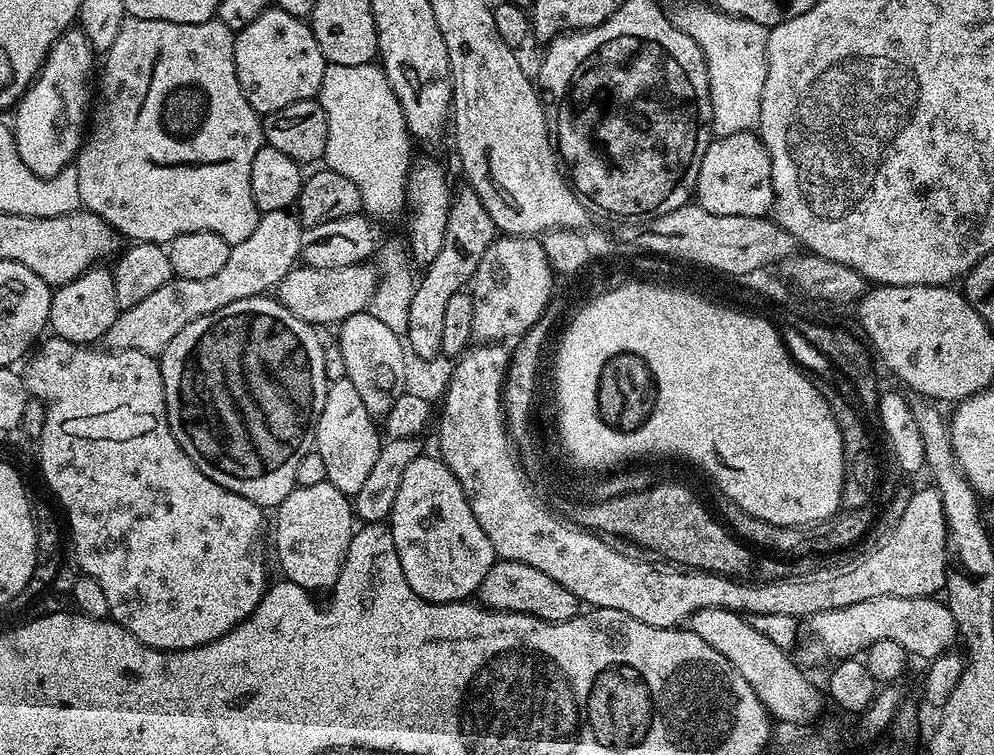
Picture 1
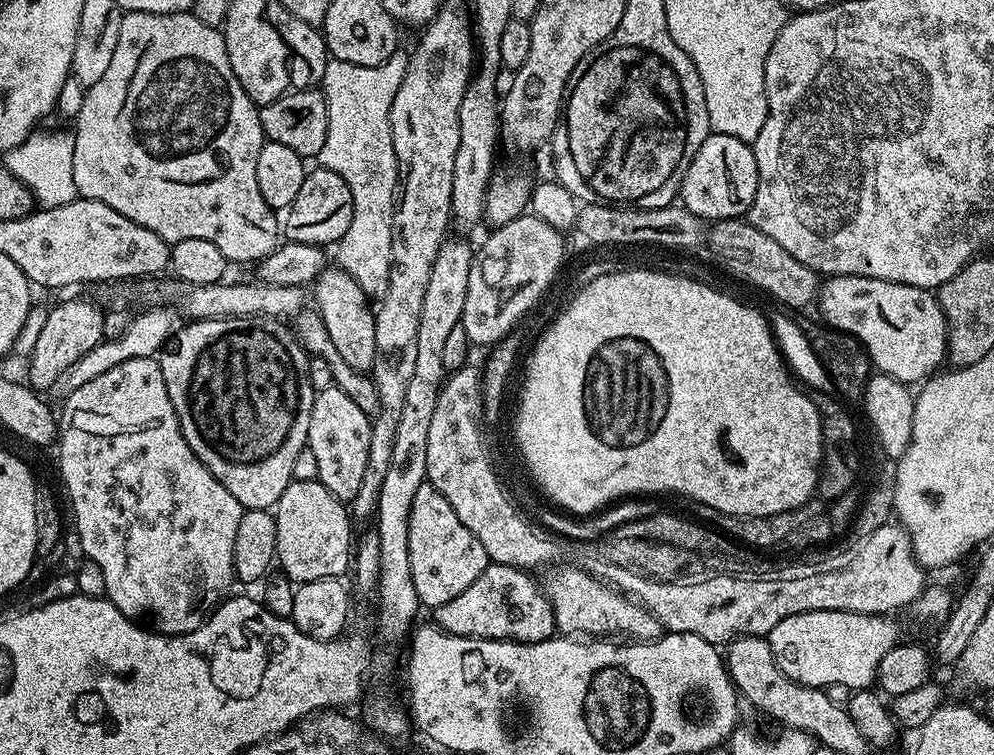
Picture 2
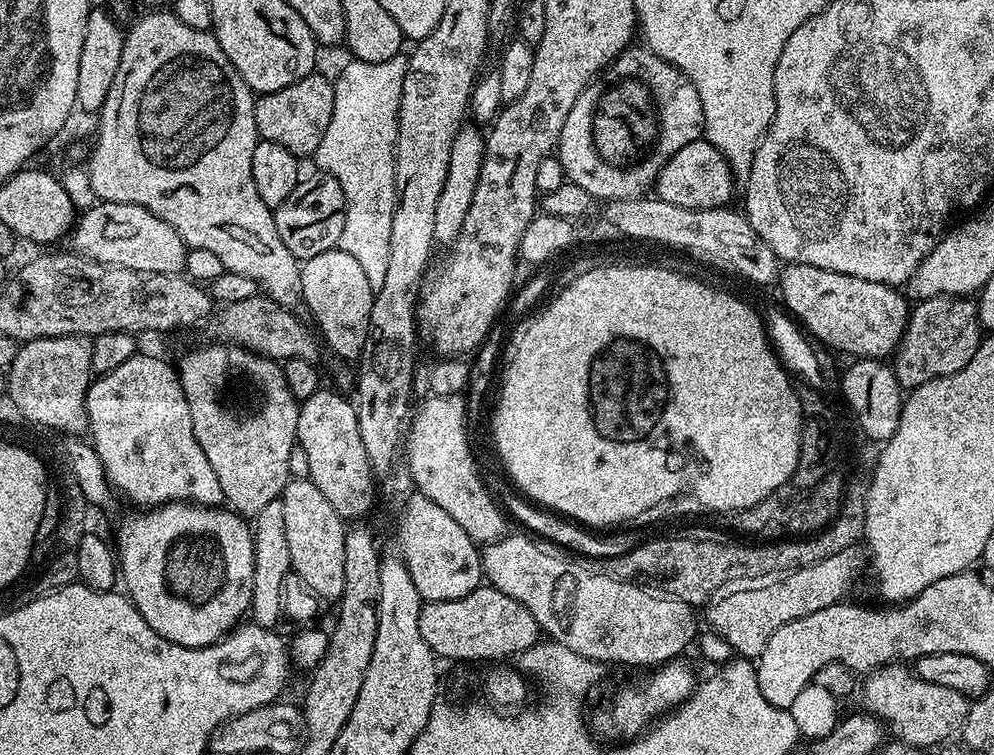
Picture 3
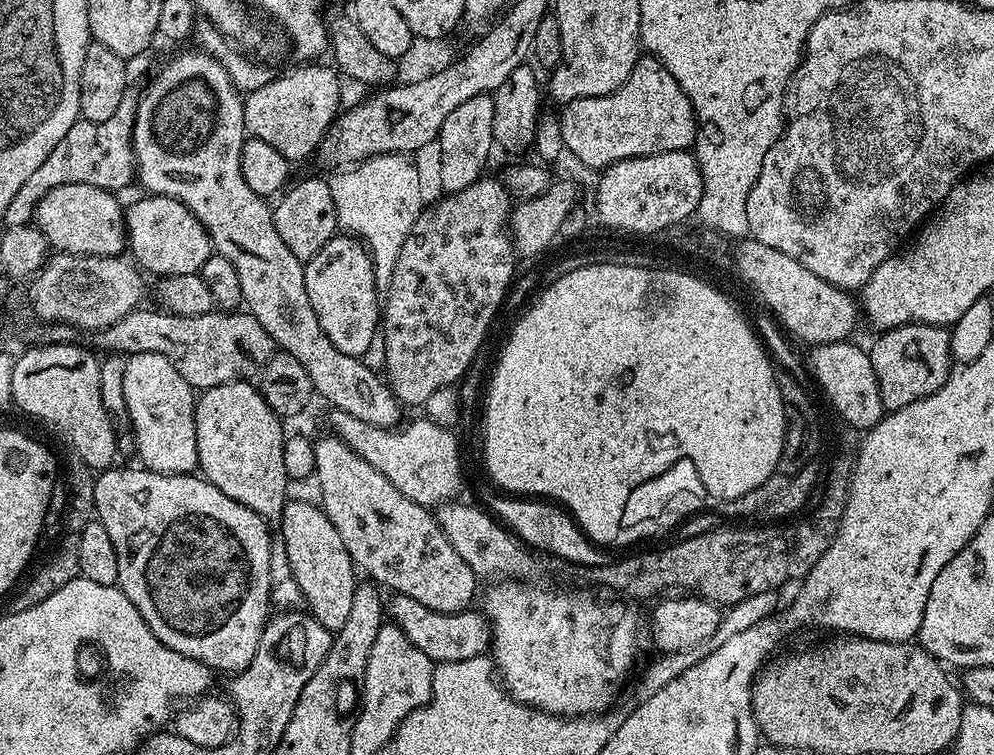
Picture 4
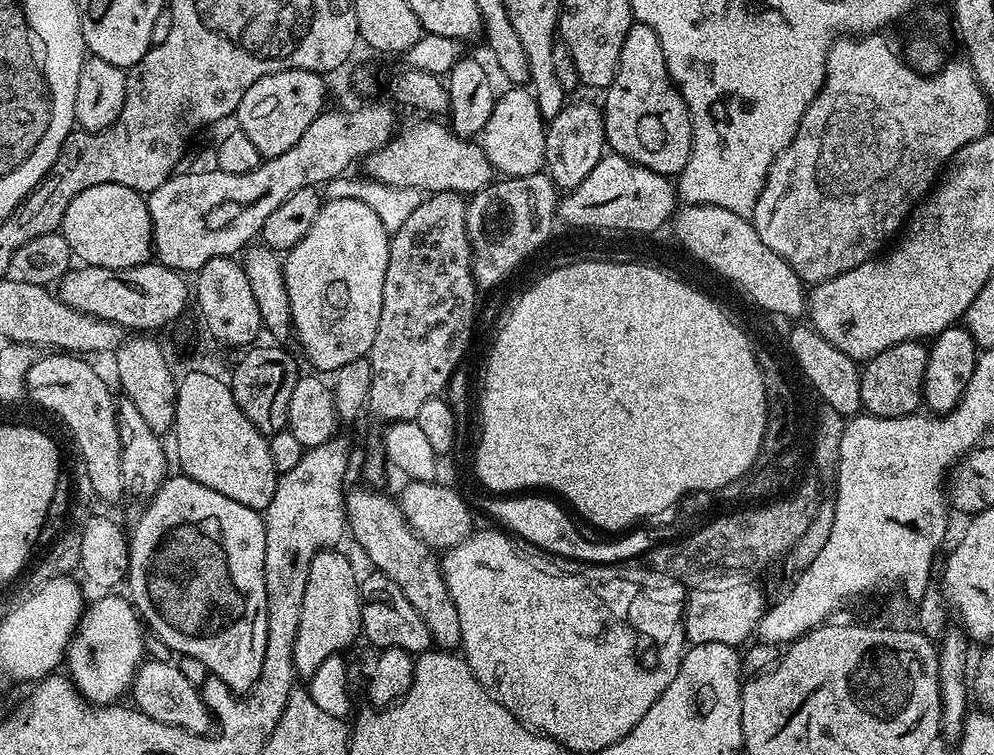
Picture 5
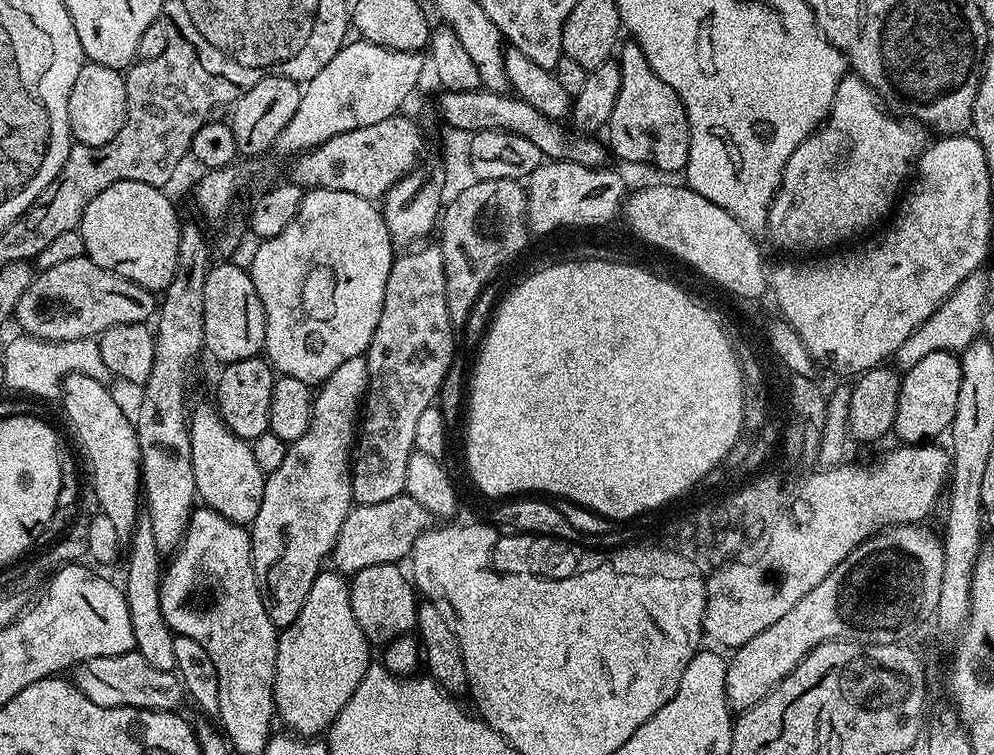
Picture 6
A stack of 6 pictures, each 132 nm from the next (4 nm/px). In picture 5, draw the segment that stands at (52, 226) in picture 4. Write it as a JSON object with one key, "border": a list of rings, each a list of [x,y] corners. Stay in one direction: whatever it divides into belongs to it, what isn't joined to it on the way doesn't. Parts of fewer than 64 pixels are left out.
{"border":[[[117,184],[90,186],[66,206],[62,231],[77,261],[94,268],[133,268],[154,256],[152,219],[141,193]]]}

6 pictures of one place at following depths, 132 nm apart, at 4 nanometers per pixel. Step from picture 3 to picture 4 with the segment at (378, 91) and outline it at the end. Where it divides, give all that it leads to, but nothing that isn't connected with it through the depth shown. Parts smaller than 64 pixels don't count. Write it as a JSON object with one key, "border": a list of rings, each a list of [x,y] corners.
{"border":[[[404,154],[391,156],[372,156],[369,160],[361,160],[347,170],[340,170],[336,177],[328,180],[330,194],[334,194],[334,210],[336,222],[341,233],[356,237],[372,257],[374,278],[377,292],[387,293],[390,278],[394,278],[394,262],[398,260],[398,253],[402,250],[402,242],[406,242],[406,234],[420,217],[426,201],[420,193],[420,172],[411,164],[409,157]]]}

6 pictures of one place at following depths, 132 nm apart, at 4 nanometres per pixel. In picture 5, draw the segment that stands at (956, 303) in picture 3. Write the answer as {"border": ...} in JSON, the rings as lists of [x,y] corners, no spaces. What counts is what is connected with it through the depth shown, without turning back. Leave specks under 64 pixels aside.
{"border":[[[921,341],[898,342],[882,354],[870,358],[860,374],[860,406],[869,416],[898,418],[911,416],[924,399],[924,375],[928,365],[928,348]]]}

